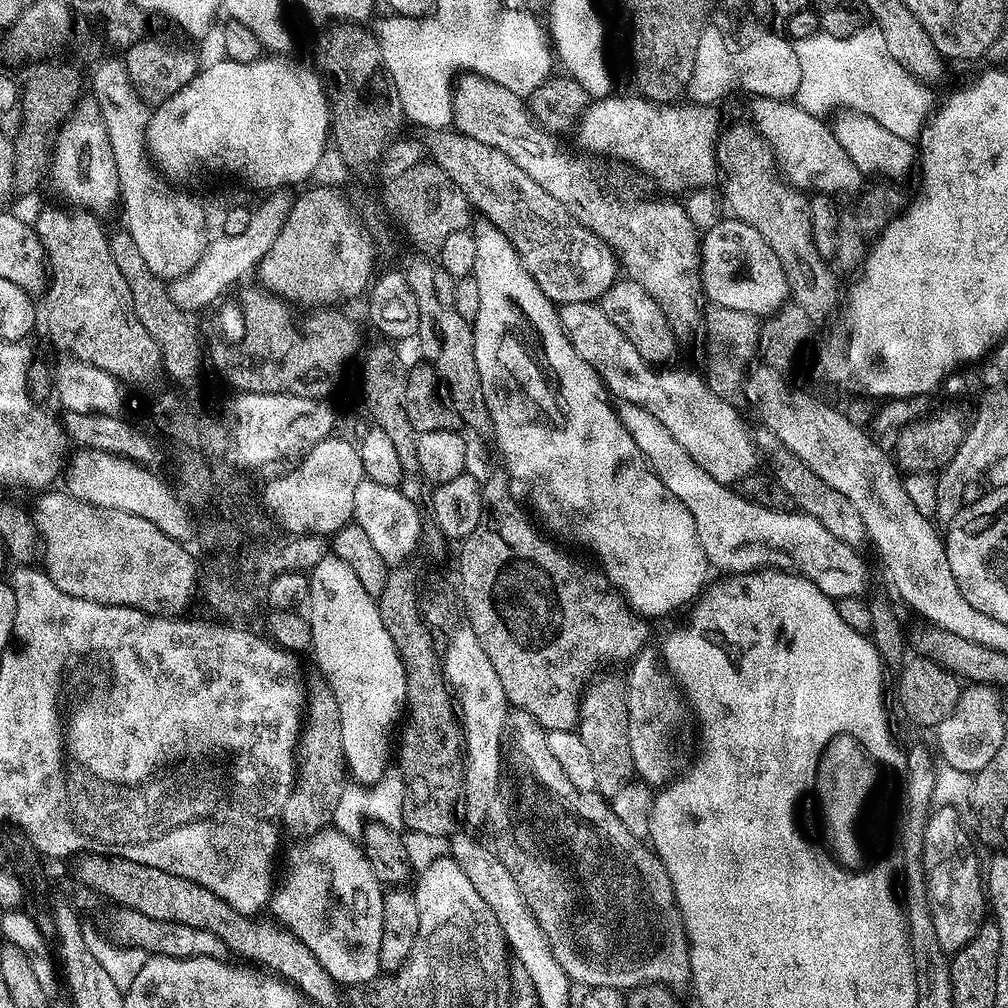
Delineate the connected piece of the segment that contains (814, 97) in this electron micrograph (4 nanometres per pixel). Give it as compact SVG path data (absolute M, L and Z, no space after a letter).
M866 24L846 39L834 38L833 35L817 31L795 41L794 49L800 70L800 82L794 95L794 102L799 107L803 104L829 104L833 110L849 108L849 113L869 116L874 118L874 122L884 123L890 134L898 134L898 138L903 140L915 141L924 131L930 116L930 94L925 89L927 87L891 58L886 48L886 40L876 25Z

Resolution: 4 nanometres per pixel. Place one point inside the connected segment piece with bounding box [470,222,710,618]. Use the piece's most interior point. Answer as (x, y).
(548, 410)

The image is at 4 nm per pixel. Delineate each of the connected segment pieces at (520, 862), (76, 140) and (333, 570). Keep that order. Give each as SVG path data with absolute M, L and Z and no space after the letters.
M517 708L509 711L506 725L506 763L502 768L502 783L498 789L499 799L504 799L504 829L500 832L500 848L498 855L502 866L510 872L510 878L514 878L514 883L518 890L522 892L522 898L534 916L553 958L558 966L567 974L569 981L573 985L584 984L585 989L590 988L619 988L621 990L631 990L640 987L642 984L662 984L665 986L677 986L676 984L687 985L692 978L690 970L690 954L688 953L688 935L682 922L682 914L676 905L674 890L662 862L656 857L655 851L645 841L634 838L626 826L622 826L622 821L618 819L618 814L614 814L611 803L599 794L589 794L579 792L566 778L562 766L558 766L558 758L550 754L548 745L548 732L536 721L534 714L526 714L526 710Z
M92 98L81 99L72 113L59 125L50 148L52 184L80 210L117 207L120 183L112 157L112 147L106 134L100 107Z
M329 555L322 559L322 562L319 562L318 566L312 568L308 586L308 604L310 605L310 609L312 608L312 612L310 611L310 619L312 621L312 646L310 649L310 656L316 659L316 664L320 667L321 674L324 675L321 676L323 683L330 686L330 690L338 702L338 714L342 722L342 750L344 751L347 771L350 773L351 779L353 776L354 779L361 780L364 786L374 785L389 771L388 751L390 751L390 753L393 751L394 744L392 739L406 712L406 676L404 674L404 667L400 662L400 655L386 630L386 626L382 622L379 603L374 602L374 598L370 594L366 594L366 590L362 590L362 582L358 582L354 570L350 570L350 566L346 566L346 562L342 562L342 558Z

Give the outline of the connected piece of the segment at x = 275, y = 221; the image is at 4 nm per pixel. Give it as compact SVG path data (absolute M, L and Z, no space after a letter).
M277 189L267 193L259 206L251 214L249 223L242 234L226 236L223 234L213 237L203 252L202 258L186 275L167 283L168 298L185 314L210 305L226 288L257 269L260 260L270 250L274 240L281 233L286 218L292 209L293 193L289 189Z

